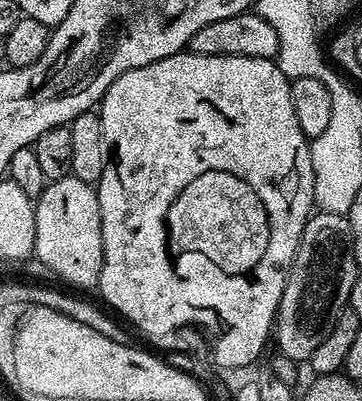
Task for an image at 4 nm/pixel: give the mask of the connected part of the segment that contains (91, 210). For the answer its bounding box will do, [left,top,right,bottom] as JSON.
[34,176,102,287]

